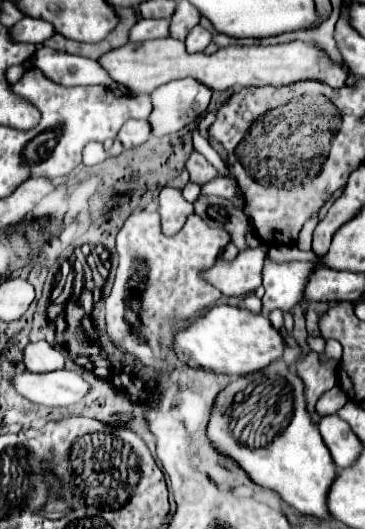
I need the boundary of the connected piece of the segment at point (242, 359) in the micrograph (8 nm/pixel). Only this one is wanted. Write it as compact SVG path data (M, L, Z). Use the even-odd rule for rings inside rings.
M216 305L196 323L192 323L186 331L180 331L176 335L174 349L180 361L188 363L194 369L240 377L260 371L270 363L282 359L286 343L282 333L272 327L268 317L232 305Z

